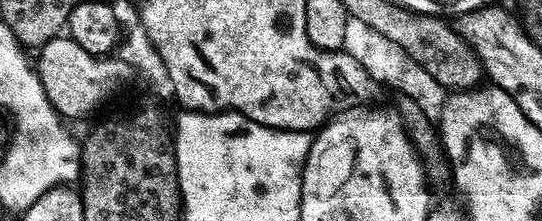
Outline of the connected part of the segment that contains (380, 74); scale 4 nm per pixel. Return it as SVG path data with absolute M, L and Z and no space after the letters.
M349 16L344 35L343 50L349 56L355 58L378 85L382 87L389 86L397 90L400 95L411 97L429 120L440 121L447 95L446 89L438 84L437 80L423 70L417 62L413 61L401 46L389 41L388 38L370 28L368 24Z

